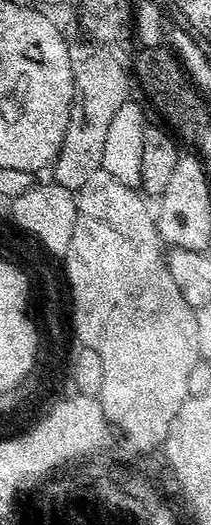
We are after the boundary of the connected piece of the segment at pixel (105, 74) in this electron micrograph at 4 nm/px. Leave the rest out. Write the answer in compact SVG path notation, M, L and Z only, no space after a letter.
M122 51L104 53L98 62L91 62L91 66L83 70L81 94L70 110L64 143L52 166L53 184L77 191L84 187L84 183L88 183L88 179L92 179L92 175L103 172L104 143L114 132L116 111L120 111L120 107L131 100L130 81L132 85L132 61Z

